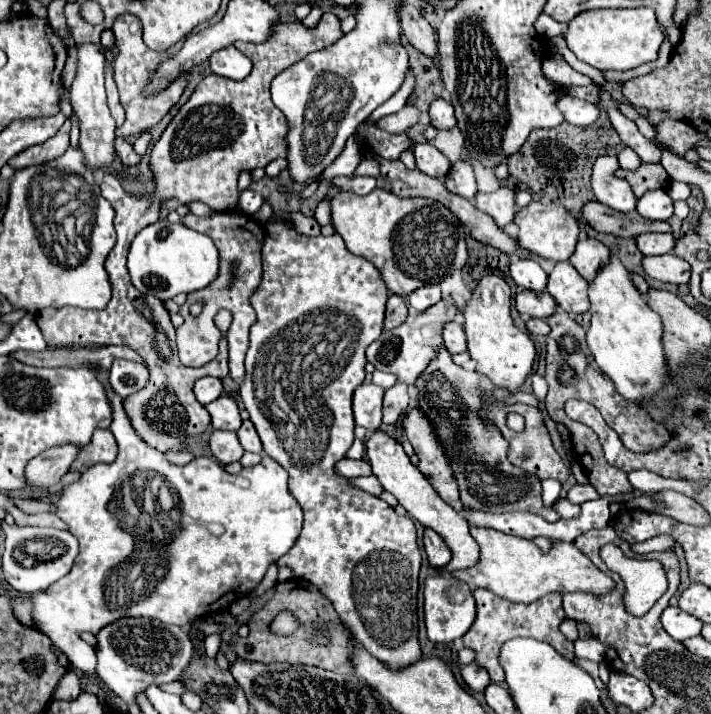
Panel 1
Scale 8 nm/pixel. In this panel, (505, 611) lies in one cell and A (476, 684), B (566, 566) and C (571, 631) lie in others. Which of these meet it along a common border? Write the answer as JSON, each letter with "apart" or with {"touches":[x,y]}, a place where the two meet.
{"A":{"touches":[484,668]},"B":{"touches":[512,600]},"C":{"touches":[562,633]}}

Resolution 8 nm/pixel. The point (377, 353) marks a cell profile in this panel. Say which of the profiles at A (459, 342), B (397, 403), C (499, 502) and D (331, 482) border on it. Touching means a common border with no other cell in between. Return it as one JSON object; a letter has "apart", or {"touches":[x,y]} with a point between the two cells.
{"A":{"touches":[443,329]},"B":{"touches":[404,383]},"C":{"touches":[427,365]},"D":{"touches":[370,344]}}

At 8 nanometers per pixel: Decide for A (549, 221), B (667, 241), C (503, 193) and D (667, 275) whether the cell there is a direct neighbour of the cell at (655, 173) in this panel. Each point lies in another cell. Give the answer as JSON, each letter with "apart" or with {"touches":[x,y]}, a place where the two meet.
{"A":"apart","B":"apart","C":"apart","D":"apart"}

